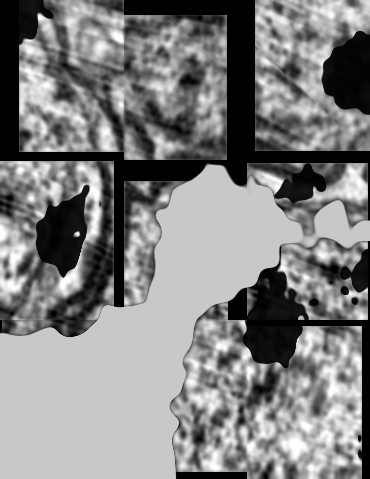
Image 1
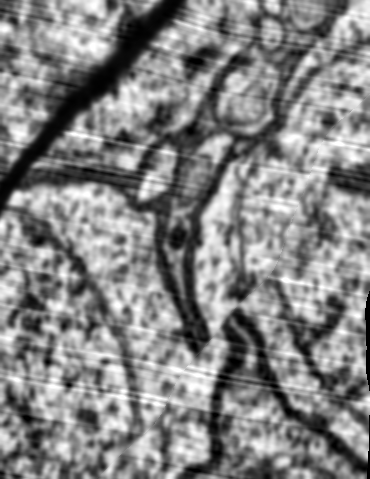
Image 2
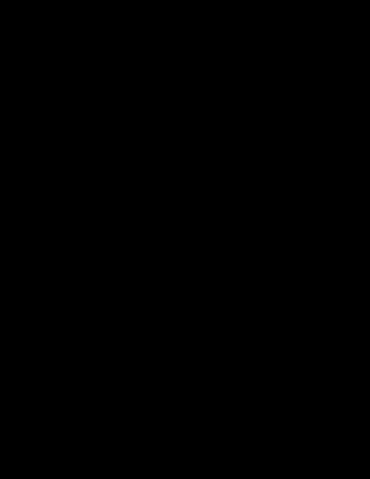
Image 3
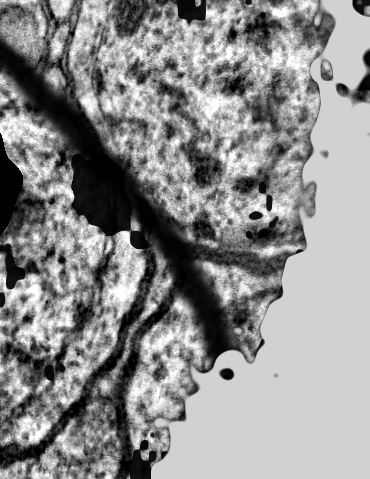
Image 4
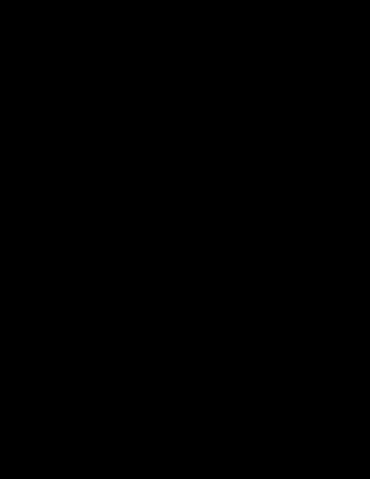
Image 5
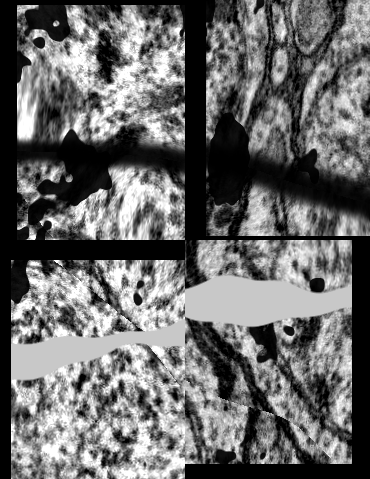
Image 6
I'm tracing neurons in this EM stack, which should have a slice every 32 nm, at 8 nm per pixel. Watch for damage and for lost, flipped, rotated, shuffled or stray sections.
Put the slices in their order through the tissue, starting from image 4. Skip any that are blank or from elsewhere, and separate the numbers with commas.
4, 6, 2, 1

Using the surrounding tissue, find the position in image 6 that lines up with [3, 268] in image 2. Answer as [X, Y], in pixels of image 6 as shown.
[76, 320]

